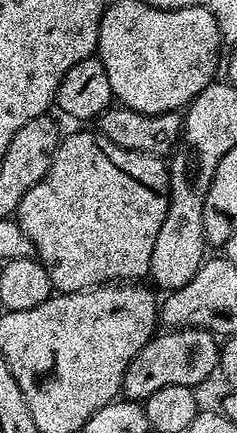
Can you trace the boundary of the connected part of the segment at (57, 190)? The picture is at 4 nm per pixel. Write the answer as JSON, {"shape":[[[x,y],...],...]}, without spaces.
{"shape":[[[78,128],[75,134],[70,134],[67,138],[65,135],[59,141],[58,150],[54,153],[54,159],[48,168],[48,172],[42,177],[40,184],[28,188],[24,200],[20,200],[16,211],[18,227],[26,233],[28,240],[32,240],[34,253],[38,261],[42,263],[42,267],[48,272],[51,287],[55,291],[64,294],[75,294],[81,290],[93,290],[96,286],[145,279],[150,273],[152,248],[156,248],[156,236],[160,233],[160,224],[164,224],[164,216],[168,212],[168,204],[170,203],[170,172],[167,163],[161,157],[132,152],[128,148],[120,148],[120,144],[108,140],[97,129],[86,129],[90,128]]]}

